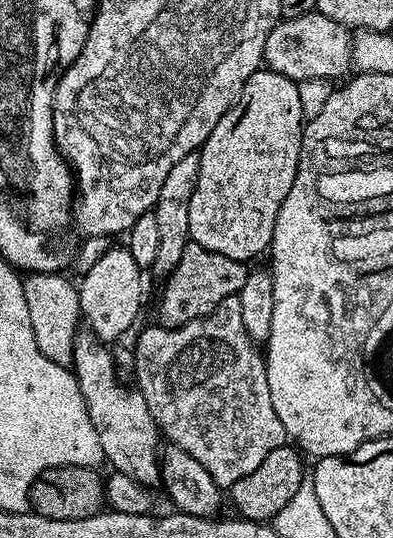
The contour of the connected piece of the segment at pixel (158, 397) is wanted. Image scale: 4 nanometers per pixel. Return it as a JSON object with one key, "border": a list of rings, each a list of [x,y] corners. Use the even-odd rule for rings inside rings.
{"border":[[[224,298],[203,320],[179,328],[153,327],[144,329],[134,344],[134,376],[138,391],[144,394],[144,402],[148,402],[148,410],[158,423],[159,433],[169,443],[180,446],[180,450],[188,450],[220,486],[240,482],[244,474],[252,474],[272,450],[283,447],[288,440],[272,406],[266,357],[244,328],[240,298]]]}

